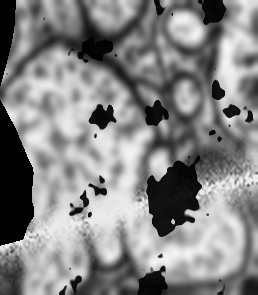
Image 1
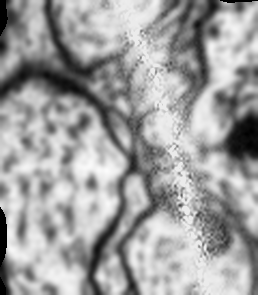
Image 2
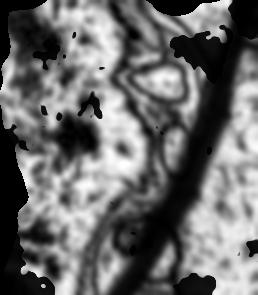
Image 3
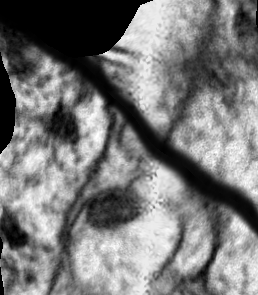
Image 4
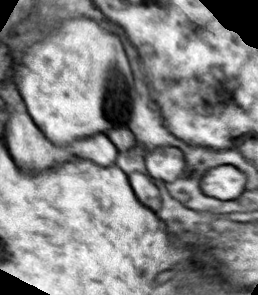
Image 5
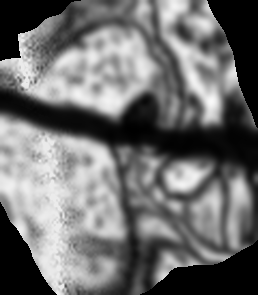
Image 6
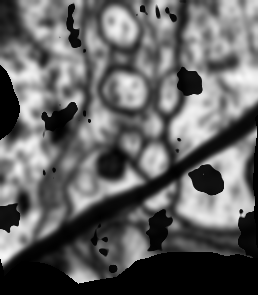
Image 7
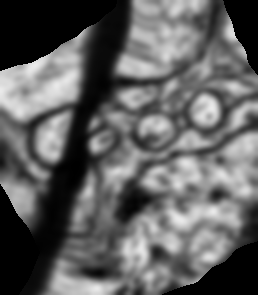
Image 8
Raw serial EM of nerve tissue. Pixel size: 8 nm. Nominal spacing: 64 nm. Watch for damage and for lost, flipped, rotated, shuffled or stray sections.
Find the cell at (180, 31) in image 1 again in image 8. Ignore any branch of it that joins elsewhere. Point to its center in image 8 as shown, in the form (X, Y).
(207, 110)

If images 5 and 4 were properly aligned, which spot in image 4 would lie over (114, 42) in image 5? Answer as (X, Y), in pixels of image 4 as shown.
(77, 230)

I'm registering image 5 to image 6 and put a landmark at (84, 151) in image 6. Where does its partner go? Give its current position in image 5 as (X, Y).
(122, 222)

